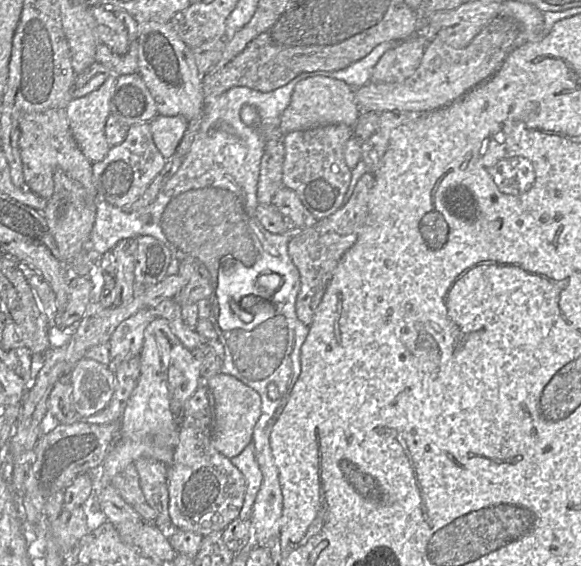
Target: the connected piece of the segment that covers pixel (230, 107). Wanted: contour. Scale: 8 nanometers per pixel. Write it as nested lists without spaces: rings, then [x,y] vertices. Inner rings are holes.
[[[308,72],[300,73],[286,85],[267,92],[251,88],[248,88],[250,90],[238,88],[228,91],[228,97],[224,100],[221,99],[217,104],[209,103],[205,107],[201,128],[192,142],[189,152],[177,172],[158,193],[155,201],[149,206],[131,213],[105,201],[95,202],[95,221],[89,237],[91,248],[102,255],[123,239],[151,235],[170,249],[173,258],[183,260],[187,257],[194,257],[207,267],[213,286],[213,294],[210,297],[212,313],[208,319],[213,323],[219,335],[217,339],[223,343],[225,348],[220,373],[236,377],[257,391],[261,397],[261,414],[253,429],[252,442],[255,445],[256,460],[262,471],[263,481],[249,517],[251,537],[248,544],[251,544],[252,547],[268,546],[279,530],[283,495],[279,482],[279,471],[269,444],[271,419],[286,390],[294,384],[300,373],[300,349],[308,335],[309,326],[297,318],[296,299],[300,290],[300,274],[288,253],[289,241],[303,229],[275,234],[263,228],[256,219],[255,212],[259,206],[257,186],[265,140],[257,128],[242,121],[240,113],[245,105],[251,105],[257,109],[261,120],[280,117],[290,103],[296,84],[306,79],[305,76],[310,77]]]

